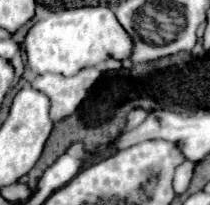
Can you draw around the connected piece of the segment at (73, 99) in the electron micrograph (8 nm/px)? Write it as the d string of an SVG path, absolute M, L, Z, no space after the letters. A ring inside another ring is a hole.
M97 67L81 69L73 77L45 73L35 77L33 87L49 97L51 121L61 121L71 113L75 113L75 109L83 103L83 99L89 95L93 83L99 77L101 77L101 71Z

